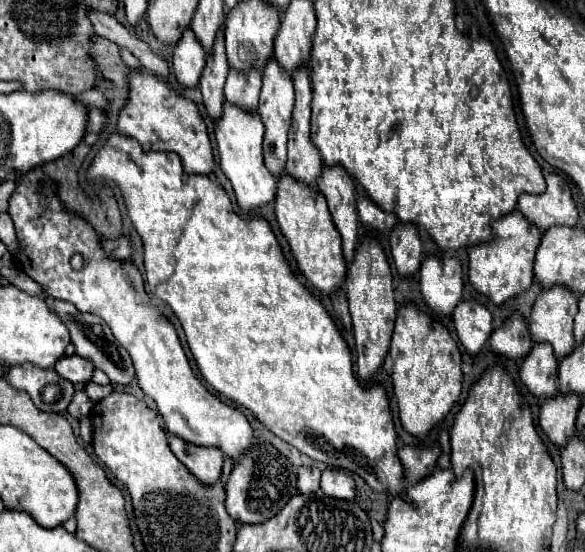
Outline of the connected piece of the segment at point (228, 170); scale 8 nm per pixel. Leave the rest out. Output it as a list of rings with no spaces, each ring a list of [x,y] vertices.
[[[224,100],[222,116],[216,122],[214,134],[216,134],[218,154],[220,154],[220,166],[234,186],[236,200],[238,200],[240,208],[244,212],[252,212],[254,208],[272,202],[276,196],[276,178],[264,166],[264,158],[262,158],[264,124],[260,120],[260,114],[240,108],[240,106],[234,106]]]

